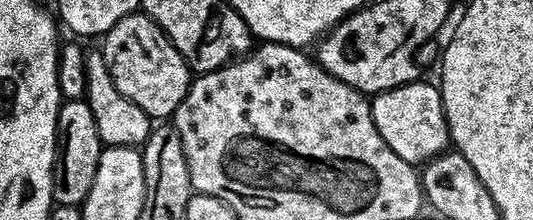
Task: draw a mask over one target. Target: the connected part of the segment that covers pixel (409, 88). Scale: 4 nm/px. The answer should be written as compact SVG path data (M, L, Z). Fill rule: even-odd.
M420 82L404 83L401 87L381 91L370 99L374 125L378 125L382 141L386 141L386 145L390 145L390 149L394 149L394 153L398 153L402 161L413 165L423 165L444 154L450 147L448 122L444 116L440 88L435 82Z

